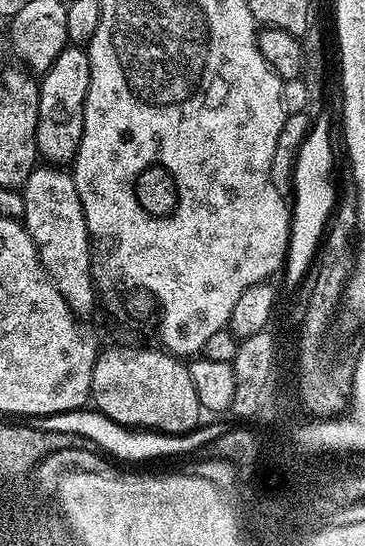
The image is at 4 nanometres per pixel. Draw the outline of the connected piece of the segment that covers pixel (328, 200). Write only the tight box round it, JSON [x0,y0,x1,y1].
[282,115,337,289]

